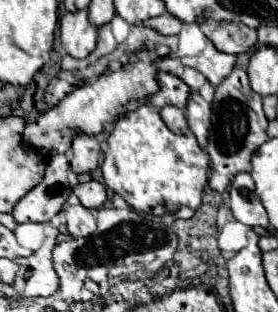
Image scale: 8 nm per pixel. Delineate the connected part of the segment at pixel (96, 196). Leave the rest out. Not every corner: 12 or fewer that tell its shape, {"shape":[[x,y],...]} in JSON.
{"shape":[[97,180],[75,188],[85,208],[101,208],[107,190]]}

